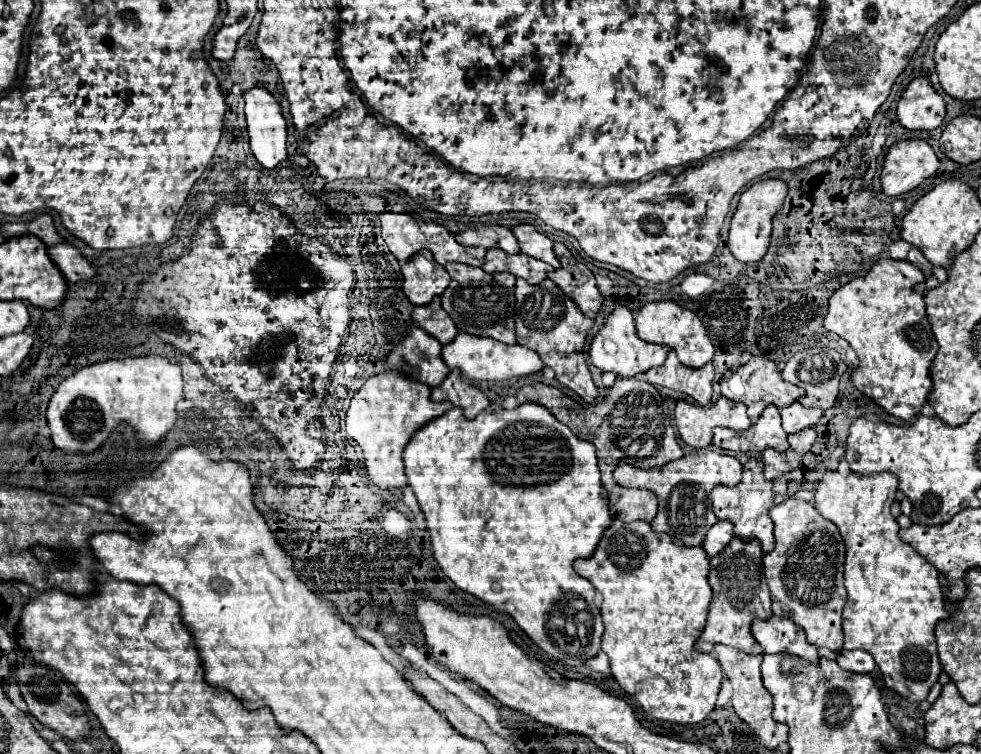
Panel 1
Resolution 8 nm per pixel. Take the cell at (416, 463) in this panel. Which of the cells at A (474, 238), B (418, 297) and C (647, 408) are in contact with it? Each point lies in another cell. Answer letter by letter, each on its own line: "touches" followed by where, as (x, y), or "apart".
A: apart
B: apart
C: touches (569, 430)

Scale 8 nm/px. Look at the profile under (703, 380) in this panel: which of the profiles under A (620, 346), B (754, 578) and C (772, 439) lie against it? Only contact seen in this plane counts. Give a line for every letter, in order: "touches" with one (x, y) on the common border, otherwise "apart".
A: touches (657, 365)
B: apart
C: apart

